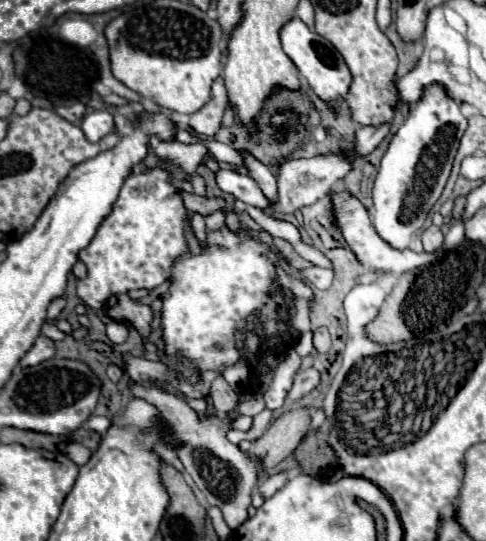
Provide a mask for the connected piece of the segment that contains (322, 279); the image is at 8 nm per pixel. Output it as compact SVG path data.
M316 266L304 268L304 270L300 270L300 274L302 274L302 278L306 282L314 284L316 288L330 288L330 284L334 280L334 272L332 270L324 270L324 268L316 268Z

